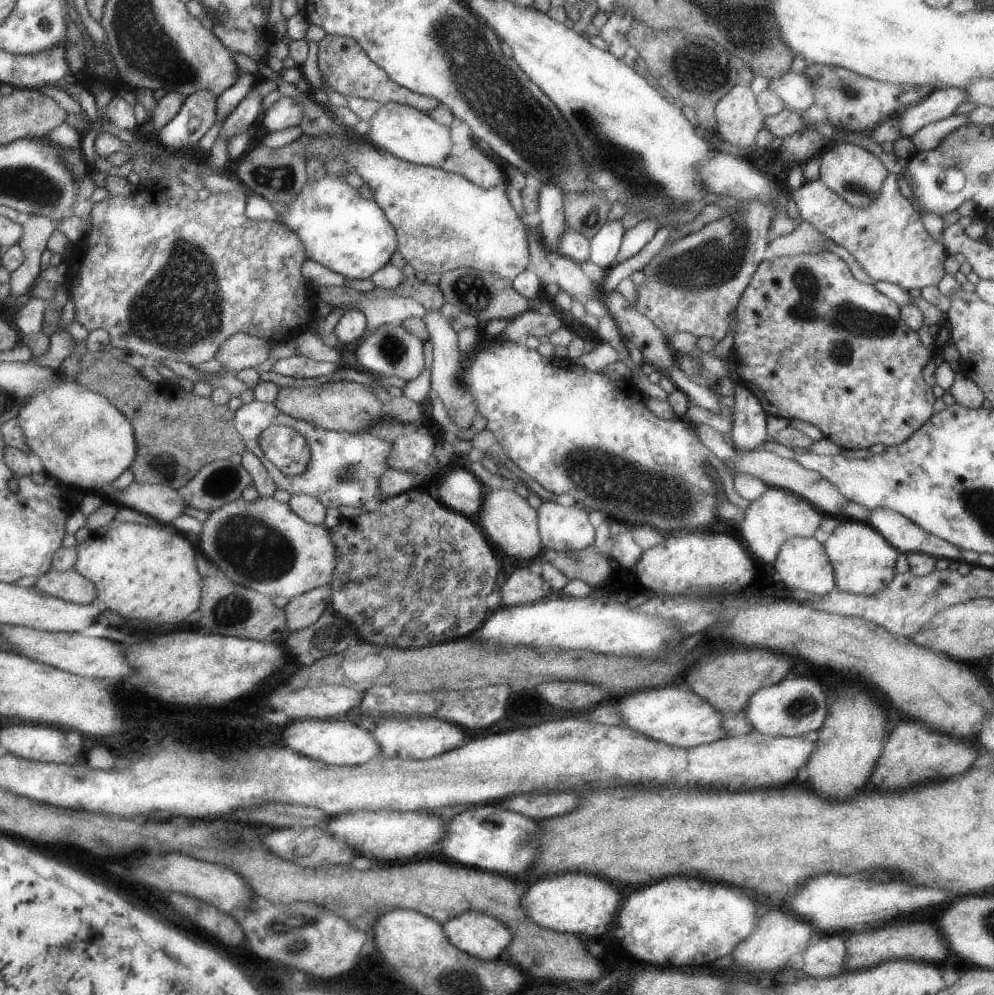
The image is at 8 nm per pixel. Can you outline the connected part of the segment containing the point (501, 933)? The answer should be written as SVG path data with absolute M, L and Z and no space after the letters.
M461 912L442 928L450 944L478 960L496 960L511 944L509 928L485 912Z

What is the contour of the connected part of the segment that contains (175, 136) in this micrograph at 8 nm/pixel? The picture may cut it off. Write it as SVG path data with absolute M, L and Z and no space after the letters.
M206 91L185 97L173 119L159 129L160 147L170 151L194 148L215 123L215 103L216 98Z

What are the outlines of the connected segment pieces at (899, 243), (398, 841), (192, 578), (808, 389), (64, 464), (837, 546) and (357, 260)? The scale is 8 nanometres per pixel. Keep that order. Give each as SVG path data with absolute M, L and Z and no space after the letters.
M895 174L881 182L877 198L869 206L850 206L818 180L805 182L788 195L793 199L802 221L811 224L825 238L841 246L873 280L886 281L908 291L936 286L947 271L947 253L923 227L918 212L901 196Z
M365 811L343 812L329 817L324 827L335 840L345 842L360 856L375 862L409 862L425 846L441 840L443 822L429 811Z
M111 520L101 528L89 531L89 536L75 546L74 570L89 580L96 589L96 602L119 614L127 621L149 623L153 628L163 624L179 624L199 609L201 580L195 564L195 550L179 532L162 525L142 526Z
M820 251L796 256L774 257L761 260L755 268L749 285L741 294L735 308L734 336L731 350L737 358L738 384L745 386L750 394L755 396L761 408L773 417L787 420L801 420L819 429L822 436L831 441L839 449L858 450L866 449L877 443L885 447L902 444L913 432L917 431L934 413L933 402L935 399L929 387L922 378L921 369L932 358L932 347L925 348L918 338L918 332L910 330L900 316L900 308L893 300L881 294L871 286L861 284L855 279L847 264L833 252Z
M64 377L59 384L53 384L47 390L33 392L33 396L29 396L25 404L21 404L15 419L27 448L40 462L40 470L47 478L56 480L57 484L90 490L95 494L101 486L111 483L125 470L130 469L135 458L135 438L129 420L103 396L83 388L74 378Z
M843 517L841 524L835 526L823 542L823 549L833 568L835 585L842 592L871 596L885 589L896 576L895 562L899 552L867 523Z
M326 174L317 180L307 180L297 192L297 196L293 196L293 200L286 205L287 209L279 214L277 223L283 224L297 236L297 240L301 242L303 254L305 251L308 252L309 260L347 279L369 279L373 272L377 272L381 266L388 264L391 254L397 251L395 232L385 219L381 208L378 208L372 199L361 198L357 188L352 188L345 182L343 174Z

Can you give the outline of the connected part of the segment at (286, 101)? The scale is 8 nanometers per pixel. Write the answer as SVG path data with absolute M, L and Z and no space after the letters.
M291 97L279 98L268 108L263 108L259 126L266 132L279 132L297 126L302 116L302 106Z

